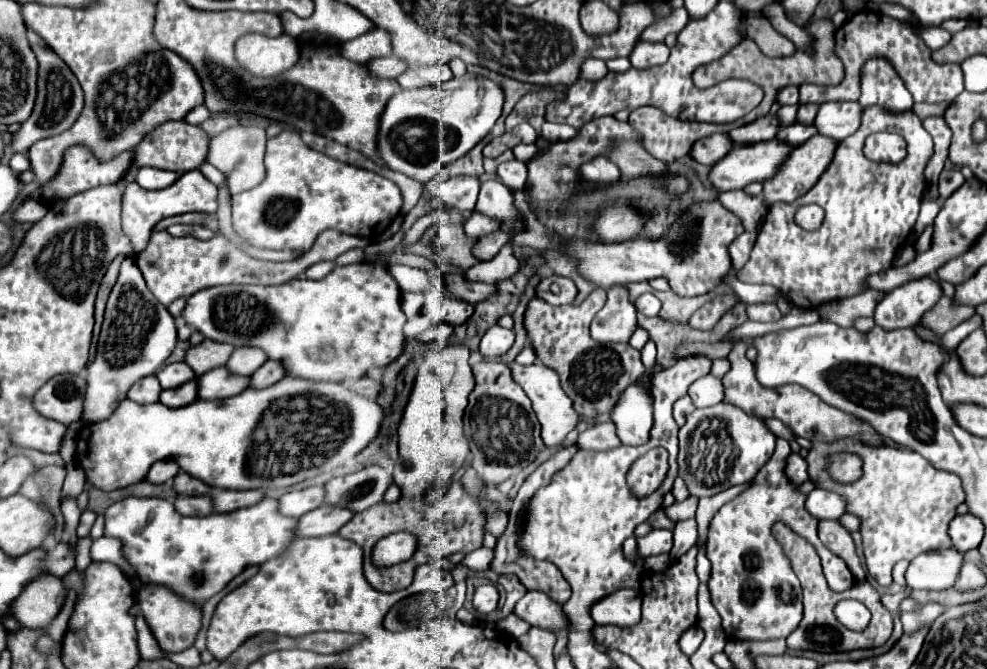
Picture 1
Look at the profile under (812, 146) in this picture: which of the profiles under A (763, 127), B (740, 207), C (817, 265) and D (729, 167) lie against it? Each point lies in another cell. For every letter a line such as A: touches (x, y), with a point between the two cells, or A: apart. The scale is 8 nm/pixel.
A: apart
B: touches (764, 201)
C: touches (812, 186)
D: touches (777, 167)

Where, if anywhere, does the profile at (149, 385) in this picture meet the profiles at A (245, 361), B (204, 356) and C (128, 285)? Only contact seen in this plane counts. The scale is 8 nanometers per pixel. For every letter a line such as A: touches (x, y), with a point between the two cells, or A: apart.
A: apart
B: apart
C: touches (137, 381)

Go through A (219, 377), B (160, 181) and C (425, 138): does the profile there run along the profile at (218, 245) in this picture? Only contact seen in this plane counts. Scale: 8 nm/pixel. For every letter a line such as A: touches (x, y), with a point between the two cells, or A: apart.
A: apart
B: apart
C: apart

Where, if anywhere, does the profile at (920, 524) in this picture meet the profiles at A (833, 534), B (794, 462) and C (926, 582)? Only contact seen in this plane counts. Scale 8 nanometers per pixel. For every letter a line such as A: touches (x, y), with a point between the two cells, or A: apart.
A: touches (866, 570)
B: touches (806, 468)
C: touches (930, 551)

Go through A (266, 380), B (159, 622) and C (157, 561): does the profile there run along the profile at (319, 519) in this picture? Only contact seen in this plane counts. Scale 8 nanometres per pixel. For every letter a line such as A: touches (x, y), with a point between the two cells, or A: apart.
A: apart
B: apart
C: touches (294, 528)

